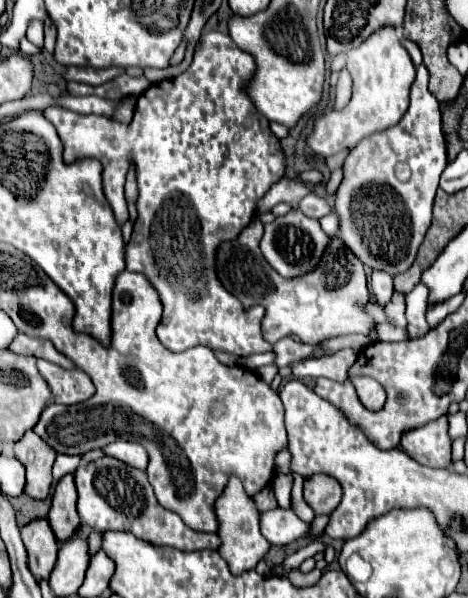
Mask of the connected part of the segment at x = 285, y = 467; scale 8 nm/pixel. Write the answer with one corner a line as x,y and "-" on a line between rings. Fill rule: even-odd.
288,446
277,453
275,457
275,469
278,473
291,473
291,454

